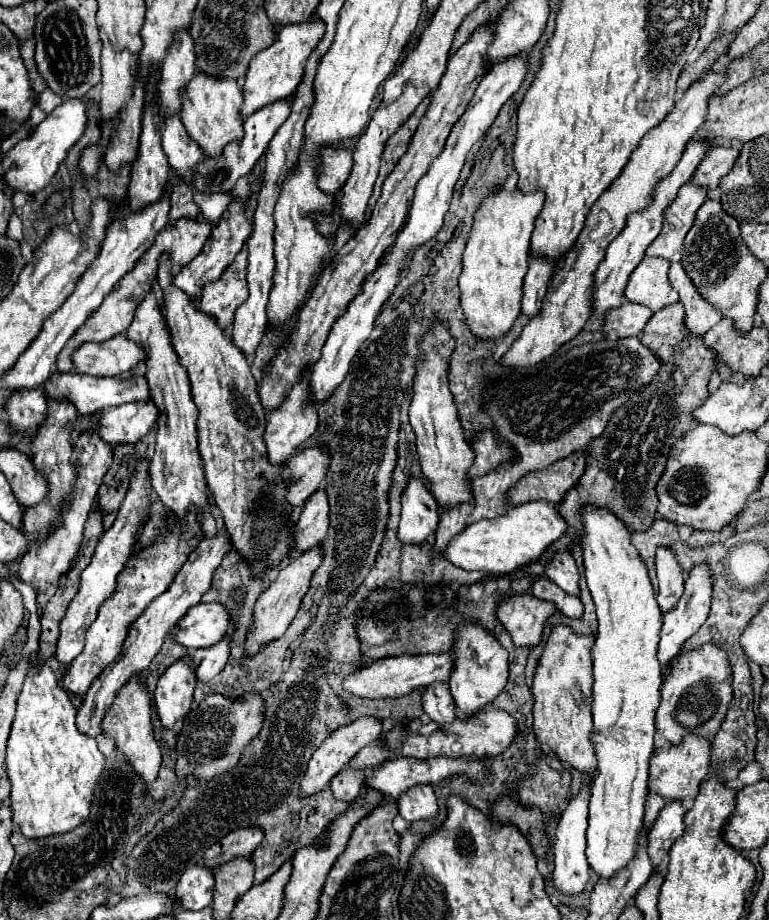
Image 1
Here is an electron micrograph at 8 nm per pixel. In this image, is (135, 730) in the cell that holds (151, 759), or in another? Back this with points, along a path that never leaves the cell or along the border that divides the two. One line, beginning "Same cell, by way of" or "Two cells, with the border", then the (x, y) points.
Same cell, by way of (142, 746)

